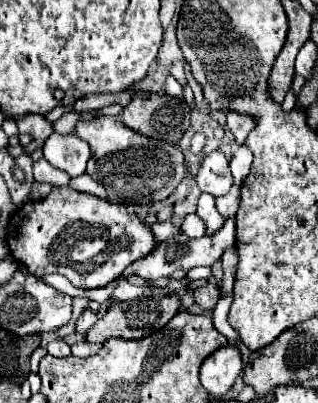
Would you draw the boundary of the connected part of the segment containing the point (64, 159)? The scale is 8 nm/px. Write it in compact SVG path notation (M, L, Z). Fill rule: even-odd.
M52 133L44 143L44 159L60 169L66 171L70 177L78 177L86 171L86 163L90 159L90 147L78 135L58 135Z

